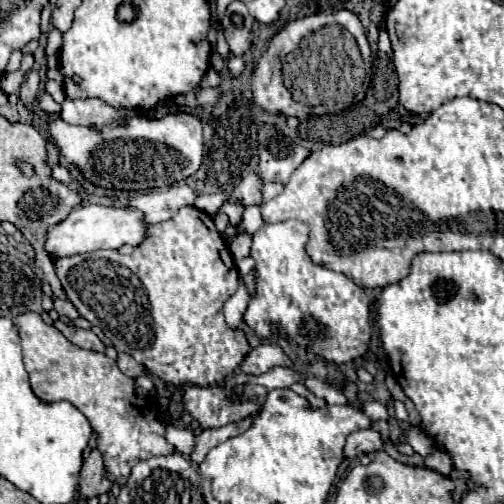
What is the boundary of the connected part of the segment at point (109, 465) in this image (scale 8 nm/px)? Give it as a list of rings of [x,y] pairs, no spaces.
[[[26,311],[18,315],[16,325],[32,391],[46,403],[60,399],[70,401],[88,417],[92,429],[98,433],[98,449],[104,455],[106,471],[114,483],[124,485],[138,461],[170,455],[174,451],[164,437],[166,427],[158,419],[156,405],[148,399],[136,397],[134,379],[124,375],[114,359],[104,353],[76,347],[54,325],[46,325],[38,313]]]

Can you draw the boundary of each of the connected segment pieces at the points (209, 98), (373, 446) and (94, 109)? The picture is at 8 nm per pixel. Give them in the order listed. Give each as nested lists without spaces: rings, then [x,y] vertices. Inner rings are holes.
[[[216,87],[216,89],[200,89],[200,91],[198,91],[198,103],[200,103],[202,107],[214,105],[220,95],[222,95],[222,91],[220,91],[218,87]]]
[[[364,429],[364,431],[356,431],[348,437],[346,447],[344,447],[344,455],[348,459],[354,459],[360,453],[374,453],[374,451],[382,451],[386,445],[386,441],[382,439],[382,435],[374,429]]]
[[[98,97],[88,99],[64,99],[60,117],[68,123],[80,125],[106,125],[106,123],[120,123],[122,119],[130,119],[138,115],[138,111],[128,109],[114,109]]]

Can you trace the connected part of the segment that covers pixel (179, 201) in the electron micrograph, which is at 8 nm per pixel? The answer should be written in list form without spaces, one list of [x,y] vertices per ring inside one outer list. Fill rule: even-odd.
[[[178,183],[164,189],[152,189],[150,193],[140,193],[136,197],[130,199],[118,199],[116,205],[120,207],[136,207],[140,211],[144,211],[144,217],[148,219],[148,223],[162,223],[168,221],[180,207],[186,205],[194,205],[196,193],[186,185],[186,183]]]

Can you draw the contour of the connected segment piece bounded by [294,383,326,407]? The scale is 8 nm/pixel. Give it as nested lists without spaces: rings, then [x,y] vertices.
[[[294,383],[294,387],[296,387],[296,393],[304,395],[304,397],[312,403],[312,407],[322,407],[322,405],[326,405],[326,401],[320,399],[320,397],[316,397],[308,387],[304,387],[304,385],[300,385],[300,383]]]

